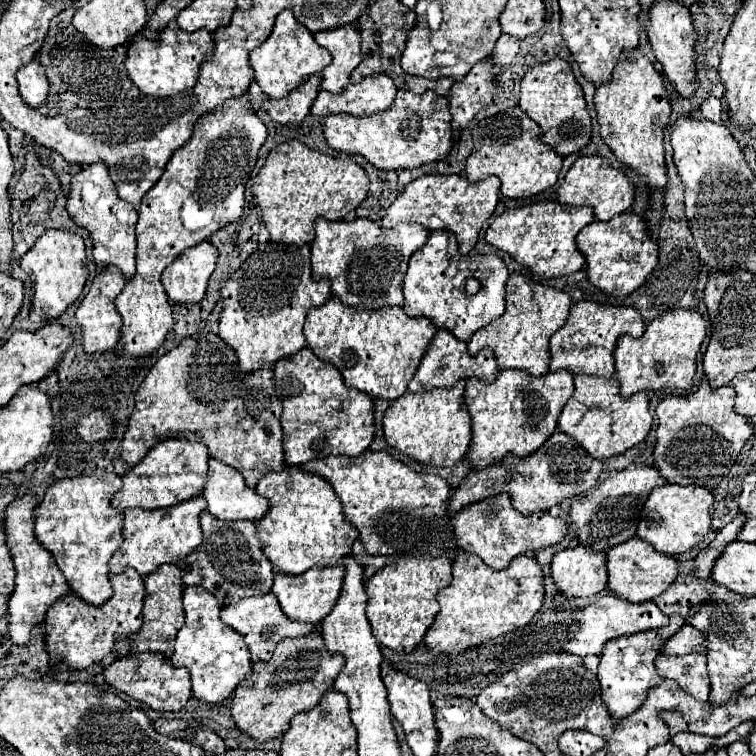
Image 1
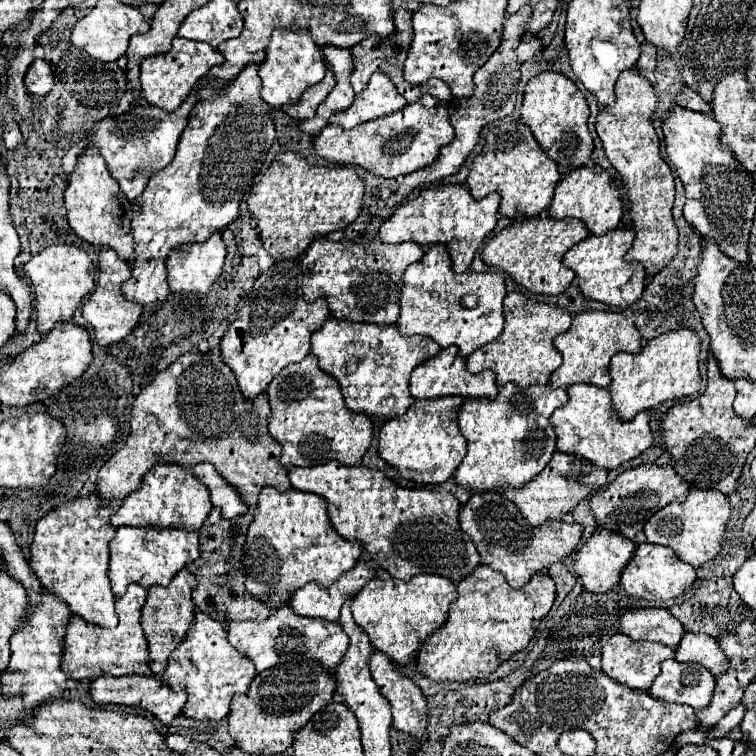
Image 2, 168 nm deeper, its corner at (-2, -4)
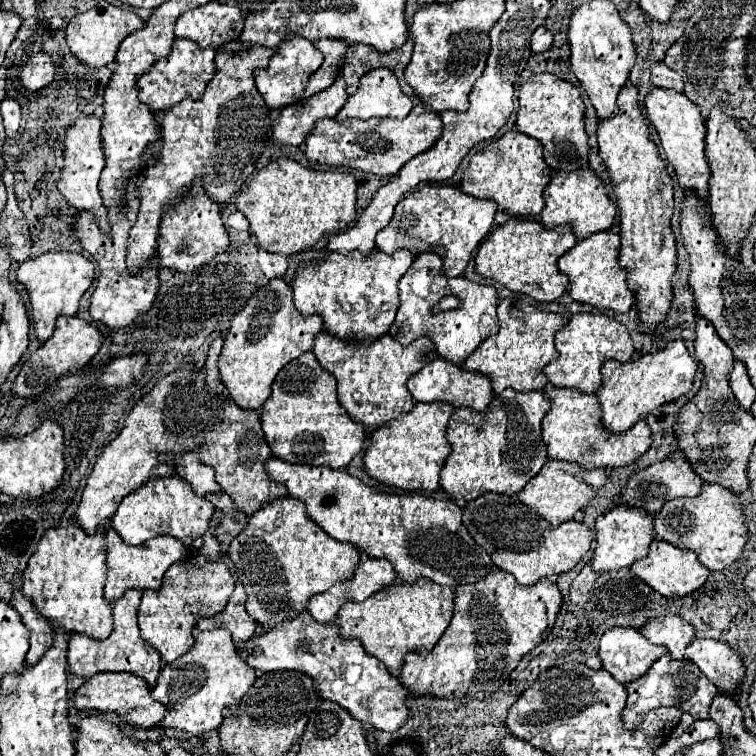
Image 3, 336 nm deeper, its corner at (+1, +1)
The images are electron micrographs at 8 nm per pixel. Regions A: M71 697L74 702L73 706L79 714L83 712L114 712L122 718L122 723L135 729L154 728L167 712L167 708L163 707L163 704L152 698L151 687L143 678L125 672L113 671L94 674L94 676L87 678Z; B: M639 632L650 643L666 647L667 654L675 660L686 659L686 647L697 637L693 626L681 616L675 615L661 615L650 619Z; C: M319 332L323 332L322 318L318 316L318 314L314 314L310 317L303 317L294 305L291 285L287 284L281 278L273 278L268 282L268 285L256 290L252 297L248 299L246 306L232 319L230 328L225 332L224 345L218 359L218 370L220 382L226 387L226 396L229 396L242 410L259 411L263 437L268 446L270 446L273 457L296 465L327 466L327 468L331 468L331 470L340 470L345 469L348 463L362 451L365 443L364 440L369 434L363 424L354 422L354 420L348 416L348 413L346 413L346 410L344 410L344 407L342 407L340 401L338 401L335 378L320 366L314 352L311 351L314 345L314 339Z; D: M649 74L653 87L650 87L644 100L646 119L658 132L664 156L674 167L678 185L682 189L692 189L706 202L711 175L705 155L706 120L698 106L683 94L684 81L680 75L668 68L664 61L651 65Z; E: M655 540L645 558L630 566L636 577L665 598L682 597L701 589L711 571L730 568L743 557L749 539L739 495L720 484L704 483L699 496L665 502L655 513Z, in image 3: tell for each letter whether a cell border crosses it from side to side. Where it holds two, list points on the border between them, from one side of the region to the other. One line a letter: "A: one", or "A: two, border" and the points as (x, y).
A: one
B: one
C: two, border (310, 351), (289, 361), (275, 375), (269, 397), (260, 411)
D: two, border (653, 86), (671, 87), (682, 92)
E: two, border (655, 539), (663, 539), (681, 549), (690, 549), (695, 553), (697, 559), (711, 570)

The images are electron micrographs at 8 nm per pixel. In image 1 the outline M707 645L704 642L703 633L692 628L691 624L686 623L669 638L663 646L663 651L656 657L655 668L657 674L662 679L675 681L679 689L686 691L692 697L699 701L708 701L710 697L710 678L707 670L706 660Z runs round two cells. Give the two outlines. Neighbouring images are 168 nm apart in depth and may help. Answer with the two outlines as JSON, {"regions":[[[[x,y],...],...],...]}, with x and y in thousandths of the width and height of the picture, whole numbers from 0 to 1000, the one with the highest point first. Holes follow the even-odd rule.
{"regions":[[[[907,824],[885,844],[877,854],[876,864],[882,866],[910,866],[913,864],[934,865],[935,853],[931,849],[930,837],[915,831],[914,825]]],[[[934,865],[882,866],[868,869],[866,884],[876,898],[893,901],[898,911],[907,914],[925,927],[939,922],[939,897],[935,886]]]]}

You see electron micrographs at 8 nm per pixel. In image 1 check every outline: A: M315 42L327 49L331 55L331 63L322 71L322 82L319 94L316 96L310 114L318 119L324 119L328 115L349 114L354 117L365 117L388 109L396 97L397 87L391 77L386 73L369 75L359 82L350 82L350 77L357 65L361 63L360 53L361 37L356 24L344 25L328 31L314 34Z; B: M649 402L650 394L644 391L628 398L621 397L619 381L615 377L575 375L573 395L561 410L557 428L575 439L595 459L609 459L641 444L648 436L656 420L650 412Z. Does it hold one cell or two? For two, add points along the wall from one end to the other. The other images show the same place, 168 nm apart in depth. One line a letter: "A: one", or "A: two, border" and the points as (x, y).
A: two, border (349, 81), (337, 93), (324, 89), (320, 90)
B: one

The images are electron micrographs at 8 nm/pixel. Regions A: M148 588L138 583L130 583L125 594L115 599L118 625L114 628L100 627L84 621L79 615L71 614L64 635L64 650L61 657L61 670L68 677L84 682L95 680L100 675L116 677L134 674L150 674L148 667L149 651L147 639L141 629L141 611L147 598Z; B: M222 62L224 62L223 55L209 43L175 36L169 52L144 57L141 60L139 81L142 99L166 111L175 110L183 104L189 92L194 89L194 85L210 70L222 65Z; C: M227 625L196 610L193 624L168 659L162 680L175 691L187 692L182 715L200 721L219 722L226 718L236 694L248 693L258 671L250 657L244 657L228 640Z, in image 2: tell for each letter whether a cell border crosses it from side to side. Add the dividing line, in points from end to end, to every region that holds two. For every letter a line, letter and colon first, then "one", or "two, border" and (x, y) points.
A: one
B: one
C: one

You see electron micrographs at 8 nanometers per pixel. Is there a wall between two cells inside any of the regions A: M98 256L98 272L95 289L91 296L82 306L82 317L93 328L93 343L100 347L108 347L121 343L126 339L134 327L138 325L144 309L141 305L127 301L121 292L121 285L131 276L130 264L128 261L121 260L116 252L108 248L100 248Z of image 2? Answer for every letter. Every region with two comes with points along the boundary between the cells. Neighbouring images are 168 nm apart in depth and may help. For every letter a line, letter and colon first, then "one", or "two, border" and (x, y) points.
A: one

